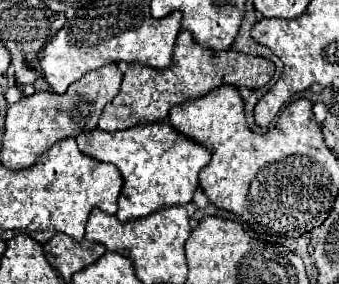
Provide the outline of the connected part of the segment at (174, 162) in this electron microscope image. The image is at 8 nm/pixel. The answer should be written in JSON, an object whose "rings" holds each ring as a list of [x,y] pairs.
{"rings":[[[169,121],[139,123],[137,127],[115,133],[93,129],[77,135],[77,145],[85,155],[113,163],[121,171],[123,191],[119,195],[119,221],[147,217],[165,207],[189,203],[199,187],[199,171],[211,159],[211,153],[203,143],[195,143],[191,137],[175,131]]]}

